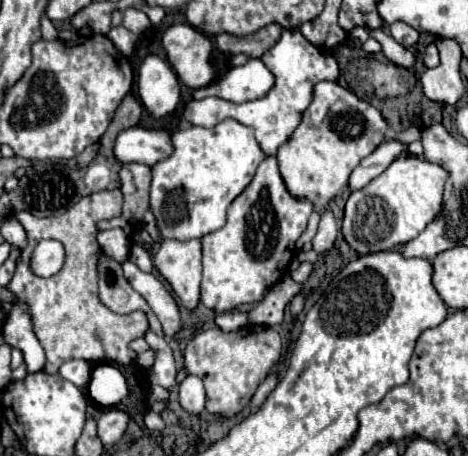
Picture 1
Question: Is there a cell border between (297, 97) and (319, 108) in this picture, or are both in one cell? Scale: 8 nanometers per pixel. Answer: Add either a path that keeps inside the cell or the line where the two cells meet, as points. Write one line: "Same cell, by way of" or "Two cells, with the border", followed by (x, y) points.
Two cells, with the border (278, 149), (287, 142), (293, 130), (299, 125), (301, 114), (307, 109), (307, 106), (309, 106), (313, 99), (314, 87), (322, 81), (338, 81)

